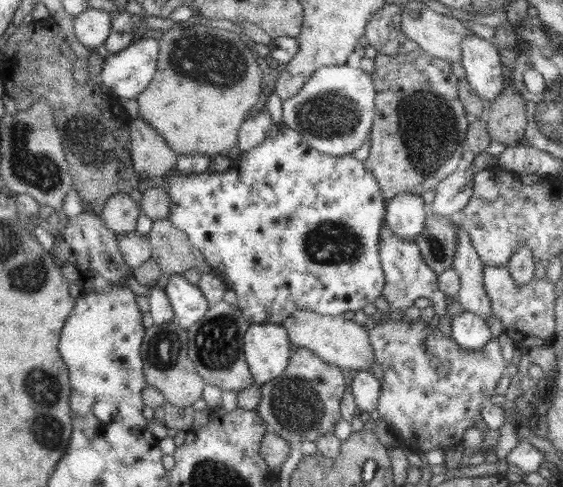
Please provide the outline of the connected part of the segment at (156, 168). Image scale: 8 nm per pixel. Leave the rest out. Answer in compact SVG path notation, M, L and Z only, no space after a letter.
M138 117L130 123L130 134L132 143L131 159L134 171L138 174L139 179L148 180L151 177L161 177L174 169L179 155L168 146L168 143L154 127L151 127L146 121Z

